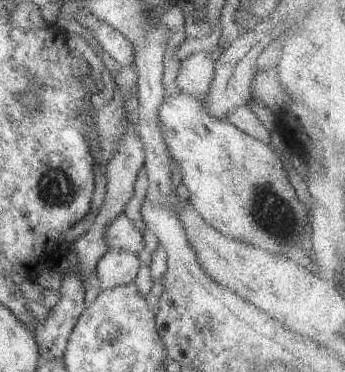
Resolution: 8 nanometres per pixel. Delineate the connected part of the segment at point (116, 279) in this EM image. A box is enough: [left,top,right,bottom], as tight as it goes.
[95,250,139,288]

